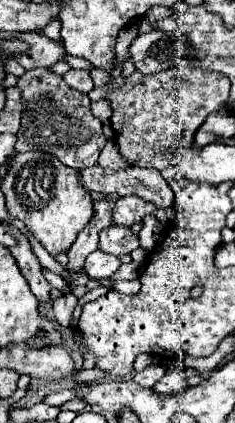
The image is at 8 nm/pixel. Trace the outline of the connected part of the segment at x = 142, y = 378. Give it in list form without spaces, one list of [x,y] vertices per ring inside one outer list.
[[[150,365],[150,367],[146,367],[144,371],[140,371],[140,373],[134,375],[134,383],[142,385],[142,387],[152,387],[162,375],[164,375],[164,367],[160,367],[160,365]]]

